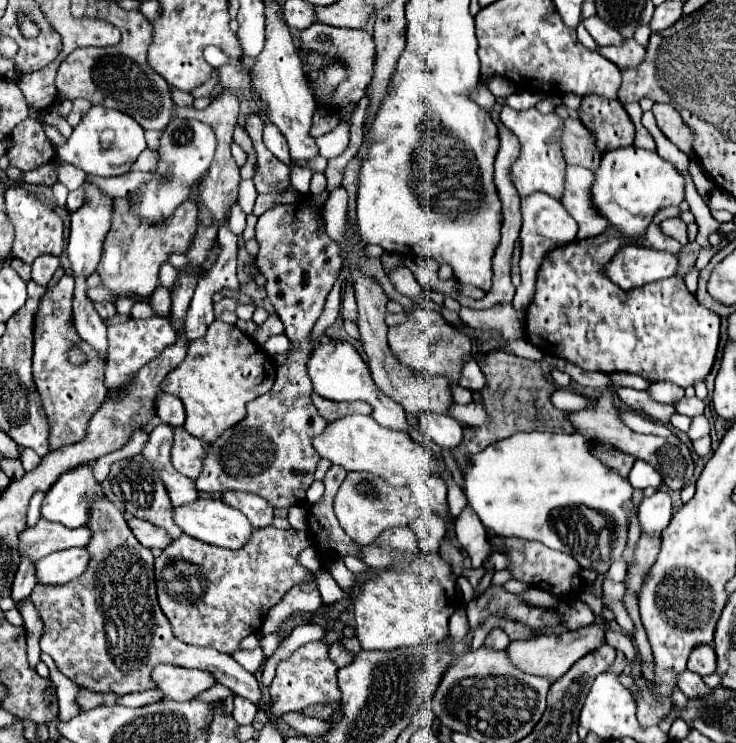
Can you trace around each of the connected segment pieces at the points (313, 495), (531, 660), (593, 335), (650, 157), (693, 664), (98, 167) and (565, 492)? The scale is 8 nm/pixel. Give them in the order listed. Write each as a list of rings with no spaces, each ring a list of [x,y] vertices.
[[[314,481],[314,483],[308,487],[308,491],[306,491],[306,501],[314,505],[314,503],[320,501],[322,493],[324,493],[324,485],[322,485],[320,481]]]
[[[588,625],[576,631],[566,631],[562,635],[540,635],[538,639],[530,639],[530,641],[512,641],[506,647],[506,653],[512,665],[518,667],[520,671],[526,671],[530,675],[542,675],[552,683],[556,683],[580,657],[600,647],[600,643],[604,643],[604,631],[596,625]]]
[[[604,231],[596,237],[590,237],[586,241],[580,241],[580,243],[568,243],[560,249],[554,249],[552,253],[546,255],[540,271],[538,271],[538,281],[536,281],[536,295],[534,295],[534,301],[530,303],[528,311],[526,311],[526,339],[538,347],[540,351],[548,353],[548,355],[556,355],[556,357],[562,357],[578,367],[582,367],[584,371],[602,371],[602,373],[614,373],[614,371],[626,371],[626,373],[636,373],[636,375],[642,375],[644,379],[648,381],[670,381],[670,383],[676,383],[680,387],[690,387],[694,381],[698,379],[704,379],[712,365],[714,365],[714,357],[716,357],[716,349],[718,349],[718,339],[720,339],[720,317],[714,315],[712,311],[708,311],[706,307],[698,305],[698,301],[694,299],[692,293],[688,293],[686,285],[682,279],[664,279],[664,281],[654,281],[654,283],[648,283],[648,285],[642,285],[642,287],[634,287],[630,291],[624,291],[620,287],[616,287],[606,275],[604,275],[604,261],[608,261],[608,257],[612,257],[622,245],[626,243],[620,243],[620,239],[616,239],[616,235],[612,235],[612,231]]]
[[[634,145],[606,151],[600,167],[594,171],[592,205],[600,217],[608,221],[608,227],[626,241],[640,241],[642,231],[648,229],[652,217],[664,207],[678,207],[684,201],[684,177],[672,167],[672,163],[660,159],[654,151],[644,151]]]
[[[700,645],[696,651],[692,651],[688,659],[688,669],[698,675],[712,675],[716,673],[716,651],[712,645]]]
[[[94,105],[74,127],[68,141],[62,147],[58,147],[56,155],[60,161],[74,165],[88,175],[114,177],[114,175],[128,173],[128,167],[138,159],[138,155],[144,149],[146,149],[144,129],[132,117],[116,109]]]
[[[532,431],[496,441],[478,455],[468,455],[462,491],[490,533],[540,541],[572,555],[584,569],[594,569],[598,575],[624,551],[628,521],[622,503],[634,489],[590,455],[582,435]]]

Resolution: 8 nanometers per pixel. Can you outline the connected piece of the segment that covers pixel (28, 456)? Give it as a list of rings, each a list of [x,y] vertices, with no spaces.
[[[24,449],[24,451],[22,451],[22,455],[20,455],[20,461],[22,461],[22,465],[24,465],[24,469],[26,469],[26,471],[32,471],[32,469],[36,469],[36,467],[38,467],[40,457],[38,457],[32,449]]]

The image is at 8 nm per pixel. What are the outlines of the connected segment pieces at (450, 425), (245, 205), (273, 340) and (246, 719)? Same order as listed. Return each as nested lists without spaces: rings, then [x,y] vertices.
[[[420,415],[420,427],[438,447],[444,451],[454,451],[462,443],[460,425],[456,419],[444,419],[444,415]]]
[[[246,179],[240,183],[240,197],[238,197],[238,205],[242,207],[242,211],[250,213],[252,205],[256,201],[256,187],[254,187],[254,179]]]
[[[282,333],[282,335],[274,335],[270,337],[266,343],[264,343],[264,351],[272,357],[272,355],[278,355],[278,353],[284,353],[290,349],[290,341],[288,337]]]
[[[234,697],[234,711],[232,717],[238,721],[238,725],[252,725],[254,717],[258,713],[258,707],[254,703],[248,703],[244,697]]]

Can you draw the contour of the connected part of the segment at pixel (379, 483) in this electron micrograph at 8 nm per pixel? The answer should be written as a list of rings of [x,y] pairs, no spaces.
[[[348,471],[344,483],[340,485],[338,493],[334,495],[334,513],[338,517],[340,527],[354,543],[370,545],[384,529],[410,523],[410,513],[412,513],[410,489],[394,487],[394,485],[386,483],[380,475],[374,475],[374,473]]]

